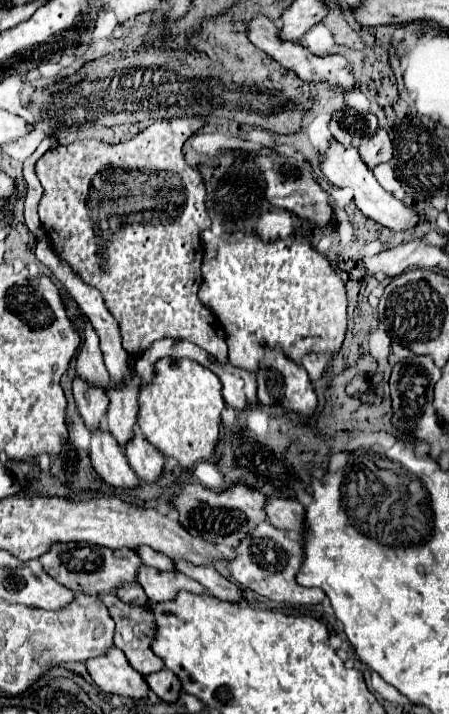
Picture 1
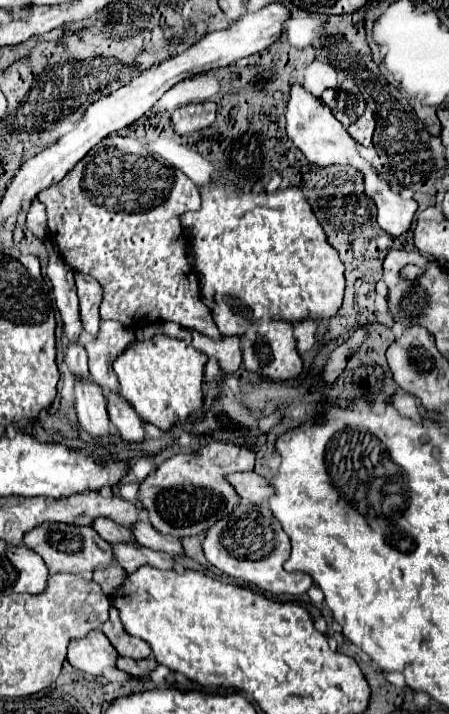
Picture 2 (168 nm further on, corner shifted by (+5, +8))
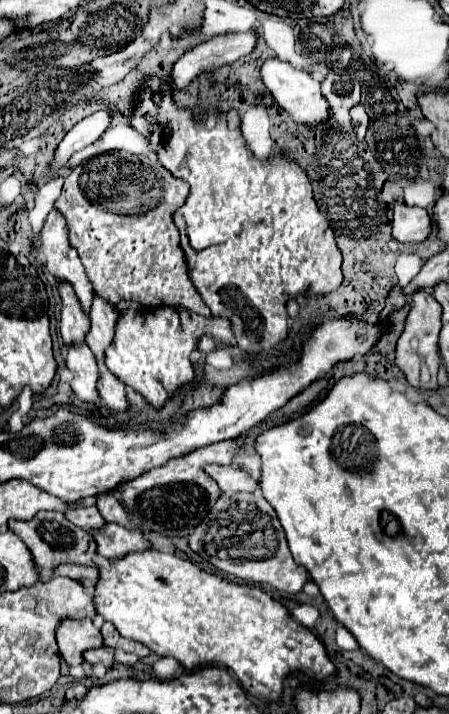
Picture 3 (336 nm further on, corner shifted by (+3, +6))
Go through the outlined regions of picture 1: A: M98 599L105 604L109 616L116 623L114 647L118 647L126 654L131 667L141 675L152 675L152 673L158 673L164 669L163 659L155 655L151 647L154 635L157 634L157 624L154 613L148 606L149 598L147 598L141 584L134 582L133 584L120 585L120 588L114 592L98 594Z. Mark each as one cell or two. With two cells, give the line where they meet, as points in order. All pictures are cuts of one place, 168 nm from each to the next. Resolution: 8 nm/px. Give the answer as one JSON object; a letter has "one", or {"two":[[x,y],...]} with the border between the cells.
{"A":{"two":[[115,591],[125,602],[147,606]]}}

